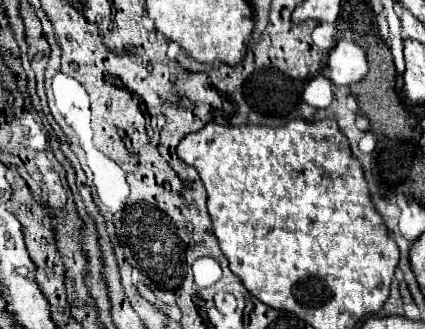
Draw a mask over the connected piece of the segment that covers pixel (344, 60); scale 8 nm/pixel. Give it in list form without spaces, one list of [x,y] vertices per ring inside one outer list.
[[[340,40],[332,48],[322,74],[330,78],[336,86],[350,86],[354,82],[360,82],[368,74],[368,60],[364,48],[354,42]]]

